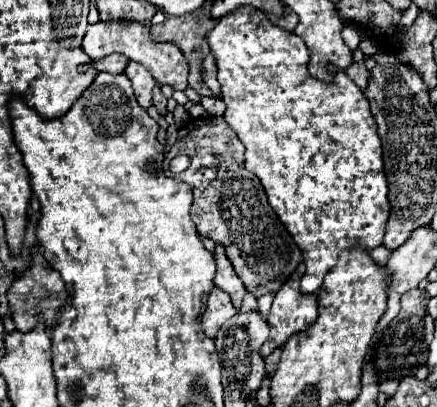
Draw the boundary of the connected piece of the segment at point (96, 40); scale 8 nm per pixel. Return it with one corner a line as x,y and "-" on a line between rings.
117,19
117,21
97,21
93,25
89,25
83,41
81,41
81,49
95,61
101,59
105,55
111,53
123,53
127,59
141,63
159,85
171,85
173,89
185,89
187,87
187,73
189,73
189,65
183,57
183,53
171,45
171,43
155,43
149,35
149,27
141,25
137,21
125,21
125,19

